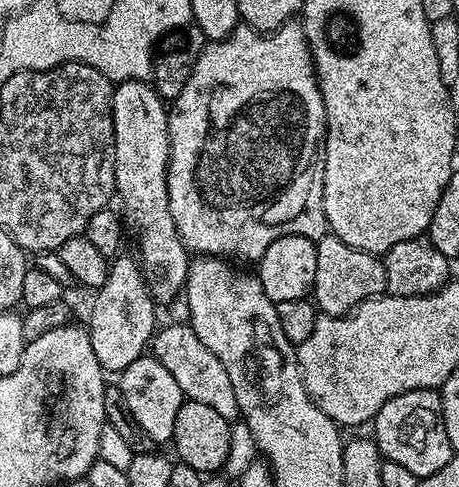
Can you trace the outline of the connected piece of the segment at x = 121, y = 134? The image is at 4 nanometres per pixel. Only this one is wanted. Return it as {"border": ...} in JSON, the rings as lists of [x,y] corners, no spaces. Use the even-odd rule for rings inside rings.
{"border":[[[130,79],[127,83],[119,83],[112,97],[112,125],[116,145],[114,190],[117,202],[122,202],[120,214],[124,227],[138,242],[136,258],[155,304],[169,305],[183,294],[192,255],[176,233],[168,201],[166,170],[170,164],[170,134],[167,104],[149,82]]]}

